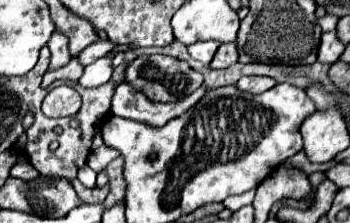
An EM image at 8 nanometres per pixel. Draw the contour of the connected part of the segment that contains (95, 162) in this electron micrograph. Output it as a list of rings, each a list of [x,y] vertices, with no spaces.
[[[105,144],[100,146],[98,149],[92,150],[88,157],[87,165],[95,172],[100,172],[103,168],[110,163],[110,161],[119,157],[120,153]]]

